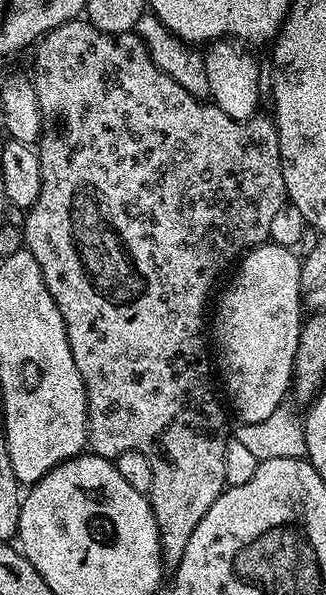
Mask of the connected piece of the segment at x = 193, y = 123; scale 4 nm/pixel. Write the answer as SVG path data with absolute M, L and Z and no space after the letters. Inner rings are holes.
M77 18L77 19L72 19L72 20L70 20L70 21L68 21L68 22L67 22L67 23L66 23L66 24L62 24L62 25L60 25L60 26L59 26L59 27L58 27L58 28L54 28L54 29L52 29L52 30L51 30L51 31L50 31L50 32L49 32L49 33L47 33L47 34L46 34L46 35L45 35L45 36L43 36L43 37L42 37L42 38L41 38L41 40L40 40L40 43L39 43L39 44L38 44L38 45L37 45L37 48L38 48L38 57L36 57L36 58L35 58L35 60L34 60L34 77L32 77L32 83L33 83L33 85L34 85L34 101L35 101L35 102L37 102L37 104L38 104L38 113L39 113L39 114L40 114L40 115L41 115L41 116L42 116L42 131L41 131L41 133L40 133L40 139L39 139L39 140L38 140L38 141L37 141L37 144L36 144L36 155L37 155L37 158L38 158L38 166L39 166L39 168L40 168L40 174L41 174L41 175L42 175L42 189L41 189L41 190L40 190L40 194L39 194L39 195L38 195L38 201L36 201L36 202L35 202L35 204L34 204L34 207L33 207L33 208L31 208L31 209L29 209L29 211L27 211L27 212L26 212L26 213L25 213L25 216L26 216L26 244L24 244L24 248L25 248L25 251L27 251L27 252L30 252L30 253L31 253L31 254L32 254L32 258L36 258L36 266L40 266L40 274L41 274L41 275L42 275L42 277L43 277L43 278L44 278L44 286L48 286L48 294L52 294L52 298L53 298L53 299L54 299L54 301L55 301L55 302L56 302L56 306L57 306L57 307L58 307L58 309L59 309L59 310L60 310L60 318L64 318L64 326L65 326L65 327L66 327L66 333L67 333L67 334L68 334L68 346L69 346L69 347L70 347L70 349L71 349L71 350L72 350L72 358L73 358L73 359L74 359L74 361L75 361L75 362L76 362L76 370L80 370L80 378L81 378L81 379L82 379L82 381L83 381L83 382L84 382L84 390L85 390L85 391L86 391L86 414L87 414L87 417L88 417L88 444L89 444L89 447L90 447L90 448L91 448L91 449L92 449L92 452L93 452L93 455L96 455L96 456L103 456L103 457L104 457L104 458L105 458L105 459L106 459L106 460L108 460L108 461L111 461L111 462L114 462L114 461L117 461L117 458L118 458L118 456L119 456L119 455L120 455L120 454L128 454L128 453L129 453L129 452L139 452L139 453L140 453L140 454L142 454L142 455L144 455L144 456L146 456L146 457L147 457L147 458L148 458L148 462L152 462L152 478L153 478L153 479L154 479L154 491L153 491L153 493L152 493L152 495L151 495L151 496L150 496L150 497L149 497L149 501L150 501L150 506L151 506L151 508L153 508L153 509L154 509L154 517L155 517L155 518L156 518L156 522L157 522L157 523L158 523L158 537L159 537L159 538L160 538L160 542L161 542L161 543L162 543L162 554L163 554L163 557L164 557L164 560L165 560L165 563L166 563L166 564L167 564L167 565L170 565L170 564L171 564L171 566L174 566L174 565L177 565L177 564L178 564L178 562L179 562L179 561L180 561L180 560L181 560L181 559L182 559L182 556L183 556L183 555L185 555L185 553L186 553L186 548L187 548L187 547L188 547L188 546L189 546L189 542L190 542L190 540L191 540L191 539L193 539L193 537L194 537L194 532L195 532L195 531L196 531L196 530L197 530L197 527L198 527L198 526L200 526L200 524L201 524L201 522L202 522L202 520L203 520L203 519L204 519L204 518L205 518L205 515L206 515L206 514L208 514L208 512L209 512L209 511L210 511L210 510L212 510L212 508L213 508L213 506L214 506L214 503L216 503L216 502L217 502L217 500L218 500L218 499L219 499L219 498L221 498L221 496L222 496L222 493L223 493L223 492L225 492L225 491L226 491L226 489L227 489L227 487L228 487L228 483L227 483L227 480L226 480L226 447L227 447L227 445L228 445L228 444L230 444L230 442L231 442L231 440L232 440L232 436L231 436L231 433L230 433L230 436L229 436L229 434L228 434L228 433L226 433L226 412L227 412L227 409L226 409L226 408L225 408L225 407L224 407L224 404L223 404L223 401L222 401L222 400L221 400L221 399L220 399L220 392L219 392L219 389L218 389L218 392L217 392L217 390L216 390L216 389L214 389L214 380L215 380L215 384L216 384L216 376L215 376L215 373L214 373L214 376L213 376L213 374L212 374L212 373L210 373L210 360L211 360L211 364L212 364L212 358L211 358L211 355L210 355L210 354L209 354L209 351L208 351L208 350L207 350L207 351L205 351L205 352L196 352L196 350L192 350L192 352L190 352L190 350L188 350L188 348L184 348L184 346L182 346L182 338L176 338L176 330L172 330L172 246L174 246L174 244L172 244L172 242L174 242L174 236L178 236L178 232L180 232L180 236L182 236L182 232L184 232L184 230L196 230L196 228L198 228L198 230L200 230L200 228L202 228L202 230L218 230L218 224L224 224L224 228L230 228L230 230L234 230L234 222L250 222L250 218L256 218L256 216L260 216L260 214L275 214L275 212L274 212L274 210L284 210L284 205L285 205L285 204L286 204L286 203L287 203L287 200L288 200L288 197L287 197L287 194L286 194L286 187L285 187L285 186L284 186L284 170L283 170L283 169L282 169L282 159L281 159L281 158L280 158L280 146L279 146L279 145L278 145L278 129L277 129L277 127L276 127L276 125L275 125L275 123L274 123L274 121L273 121L273 119L271 119L271 117L270 117L270 116L269 116L269 115L266 115L266 116L263 116L263 114L258 114L258 115L256 115L256 116L254 116L254 118L253 118L253 119L251 119L251 120L248 120L248 121L246 121L246 122L245 122L245 123L242 123L242 122L240 122L240 121L236 121L236 120L234 120L234 119L232 119L232 117L229 117L229 116L228 116L228 114L226 114L226 113L222 113L222 112L221 112L221 110L220 110L220 109L219 109L219 108L217 108L217 106L215 106L215 105L213 105L213 104L211 104L211 103L208 103L208 102L203 102L203 101L202 101L202 100L201 100L201 99L199 99L199 97L196 97L196 96L193 96L193 95L192 95L192 94L188 94L188 90L184 90L184 88L183 88L183 87L182 87L182 86L180 86L180 84L179 84L179 83L178 83L178 82L176 82L176 81L175 81L175 80L173 80L173 79L172 79L172 78L168 78L168 74L164 74L164 70L160 70L160 69L159 69L159 68L158 68L158 67L157 67L157 66L156 66L156 62L155 62L155 61L154 61L154 59L153 59L153 58L152 58L152 54L151 54L151 53L150 53L150 52L149 52L149 50L147 50L147 48L146 48L146 40L145 40L145 39L143 39L143 37L141 37L141 38L140 38L140 37L138 37L138 34L123 34L123 35L120 35L120 36L109 36L109 34L107 34L107 32L102 32L102 31L101 31L101 30L100 30L100 29L99 29L99 28L98 28L98 27L96 27L96 26L95 26L95 25L94 25L94 24L91 24L91 23L90 23L90 21L89 21L89 19L86 19L86 18Z

